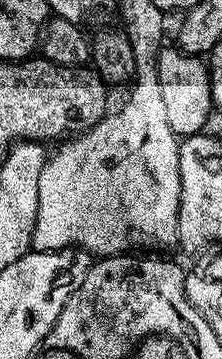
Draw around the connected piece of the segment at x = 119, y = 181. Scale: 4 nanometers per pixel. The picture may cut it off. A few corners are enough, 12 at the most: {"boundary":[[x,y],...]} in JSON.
{"boundary":[[159,87],[66,140],[34,250],[178,244],[180,147]]}

